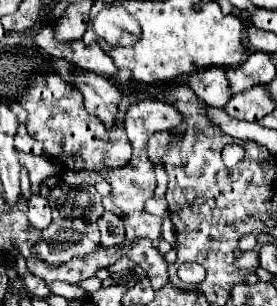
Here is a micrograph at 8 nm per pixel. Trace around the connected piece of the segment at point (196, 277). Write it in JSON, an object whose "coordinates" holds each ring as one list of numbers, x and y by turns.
{"coordinates":[[184,263,179,267,178,274,182,281,197,284,205,278,205,268,197,263]]}

